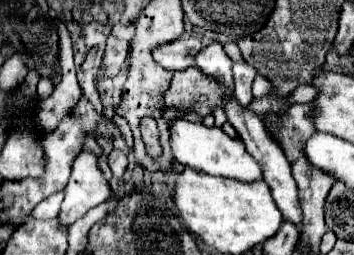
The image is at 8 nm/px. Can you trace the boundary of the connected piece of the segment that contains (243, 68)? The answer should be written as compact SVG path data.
M241 60L241 62L233 62L233 74L235 74L235 98L241 102L241 106L247 106L253 100L251 82L257 70L249 62Z

